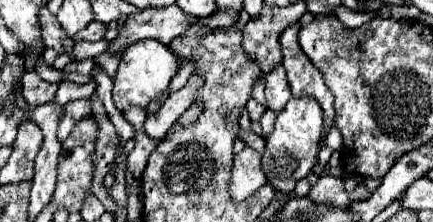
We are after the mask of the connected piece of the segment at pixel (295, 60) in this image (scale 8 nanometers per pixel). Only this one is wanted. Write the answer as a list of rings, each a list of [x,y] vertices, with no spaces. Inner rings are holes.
[[[292,24],[280,36],[282,66],[286,68],[288,82],[290,82],[294,96],[308,94],[320,102],[320,106],[324,110],[322,134],[326,134],[330,130],[330,126],[334,124],[334,96],[330,94],[328,86],[324,84],[324,78],[318,72],[318,68],[302,52],[302,48],[298,44],[298,32],[300,32],[300,24]]]

